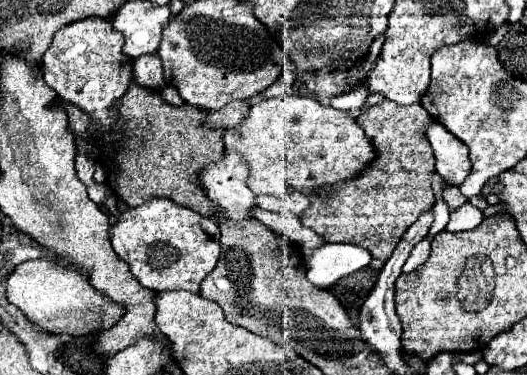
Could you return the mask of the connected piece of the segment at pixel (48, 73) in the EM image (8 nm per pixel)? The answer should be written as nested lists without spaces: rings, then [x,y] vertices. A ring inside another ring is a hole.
[[[87,17],[83,21],[75,21],[67,27],[61,27],[55,37],[51,47],[45,51],[41,67],[43,67],[43,79],[45,83],[57,91],[57,95],[65,101],[71,103],[75,107],[79,107],[89,119],[93,129],[109,133],[119,119],[119,109],[115,107],[115,103],[121,99],[121,95],[117,95],[117,87],[127,87],[131,83],[129,75],[133,73],[133,59],[127,57],[123,53],[123,37],[119,31],[115,31],[115,27],[101,17]]]

